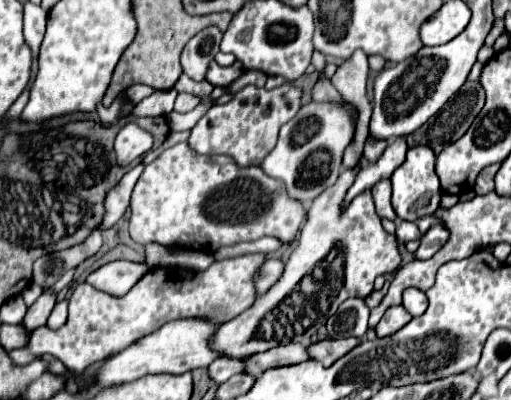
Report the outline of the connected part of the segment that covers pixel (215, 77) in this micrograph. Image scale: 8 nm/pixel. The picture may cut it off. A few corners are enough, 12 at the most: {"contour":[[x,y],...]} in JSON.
{"contour":[[242,64],[208,66],[206,80],[228,86],[242,74]]}

